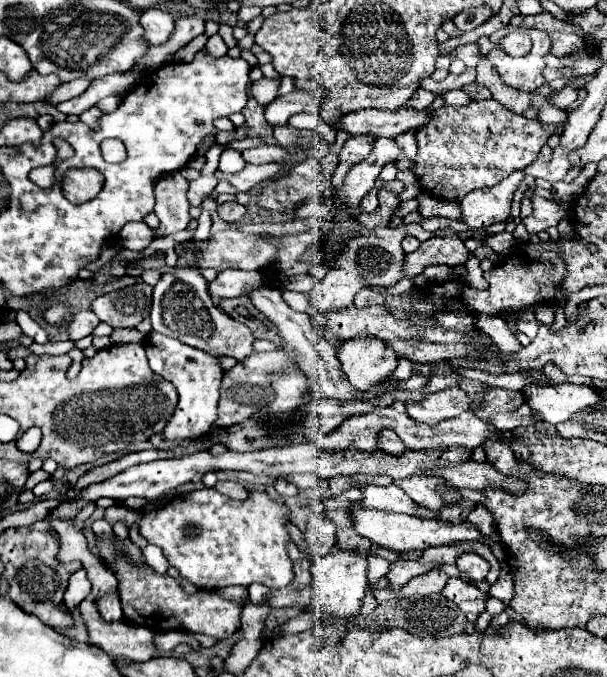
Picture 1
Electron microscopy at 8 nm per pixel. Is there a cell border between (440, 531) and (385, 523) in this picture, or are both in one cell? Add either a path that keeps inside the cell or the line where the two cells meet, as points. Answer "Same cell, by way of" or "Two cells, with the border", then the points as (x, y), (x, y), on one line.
Same cell, by way of (437, 534)

